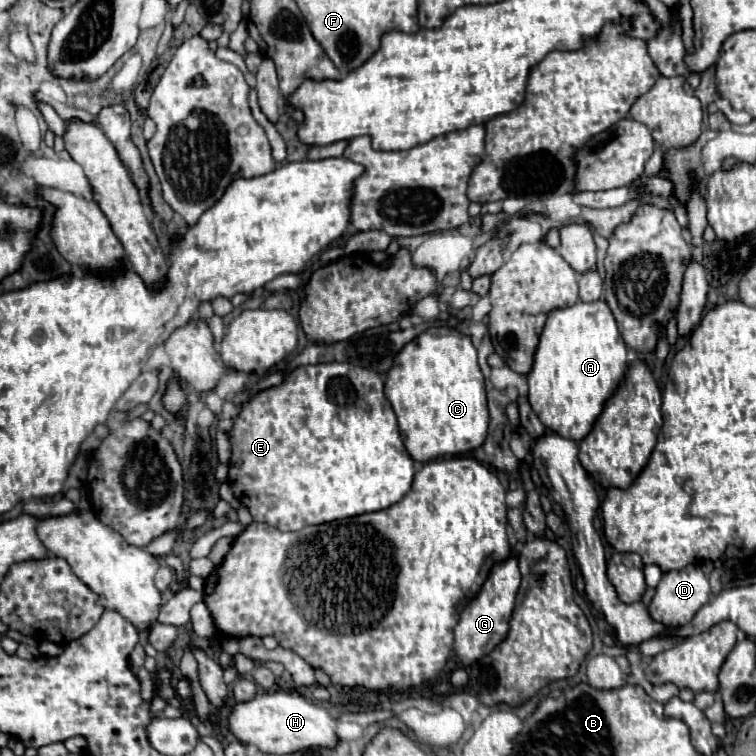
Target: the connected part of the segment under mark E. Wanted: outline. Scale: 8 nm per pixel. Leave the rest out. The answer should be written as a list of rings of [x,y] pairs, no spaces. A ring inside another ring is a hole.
[[[348,362],[300,366],[300,368],[292,370],[280,386],[258,392],[250,400],[250,404],[242,408],[240,416],[234,420],[234,426],[230,432],[230,442],[232,442],[232,458],[230,458],[228,482],[232,486],[234,496],[250,510],[250,514],[254,516],[256,522],[266,522],[278,530],[300,530],[300,528],[312,526],[312,524],[324,524],[324,522],[332,522],[332,520],[360,516],[364,512],[384,510],[404,498],[404,494],[410,490],[412,478],[414,478],[414,462],[404,448],[394,410],[384,396],[384,380],[380,378],[378,372],[360,368],[360,366],[354,366]]]

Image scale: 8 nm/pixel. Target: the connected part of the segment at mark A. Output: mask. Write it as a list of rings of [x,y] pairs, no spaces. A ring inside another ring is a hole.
[[[604,300],[552,310],[528,374],[530,406],[550,432],[580,442],[592,430],[604,404],[624,382],[626,370],[626,344]]]

